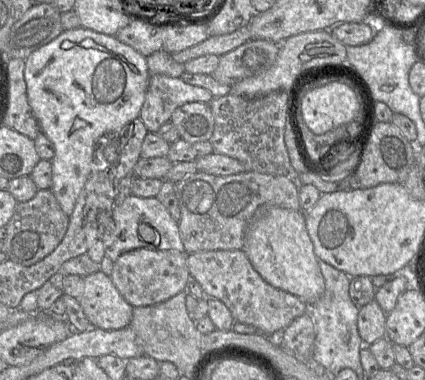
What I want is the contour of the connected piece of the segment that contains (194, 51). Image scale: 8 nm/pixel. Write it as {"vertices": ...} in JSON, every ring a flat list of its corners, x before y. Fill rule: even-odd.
{"vertices":[[247,26,241,27,238,30,216,36,209,36,205,41,187,48,183,51,171,53,171,58,178,63,184,64,189,60,204,56,217,55,222,56,242,44,252,39,252,33]]}

